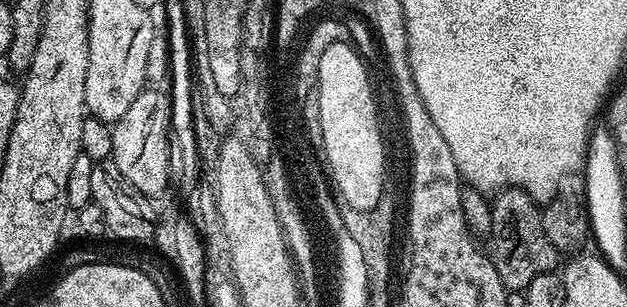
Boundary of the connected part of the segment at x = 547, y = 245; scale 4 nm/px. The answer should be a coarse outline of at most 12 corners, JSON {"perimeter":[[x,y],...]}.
{"perimeter":[[525,189],[491,202],[490,256],[504,288],[523,291],[562,253]]}

